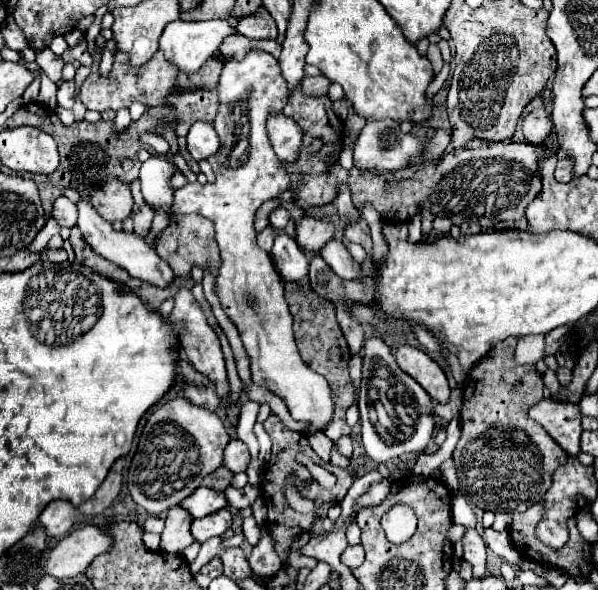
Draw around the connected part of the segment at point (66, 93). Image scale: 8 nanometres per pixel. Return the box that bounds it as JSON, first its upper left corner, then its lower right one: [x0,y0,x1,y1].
[57,80,75,109]

